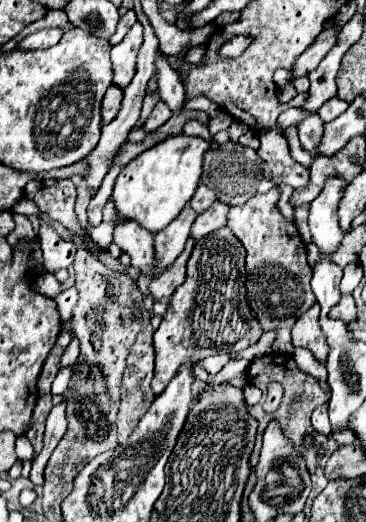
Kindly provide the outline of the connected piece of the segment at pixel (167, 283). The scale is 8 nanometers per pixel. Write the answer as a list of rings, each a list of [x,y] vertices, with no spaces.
[[[190,237],[184,251],[178,255],[178,259],[168,269],[164,269],[164,273],[160,277],[152,279],[150,293],[154,299],[170,297],[176,291],[176,287],[186,279],[186,261],[188,261],[192,249],[194,249],[194,239]]]

